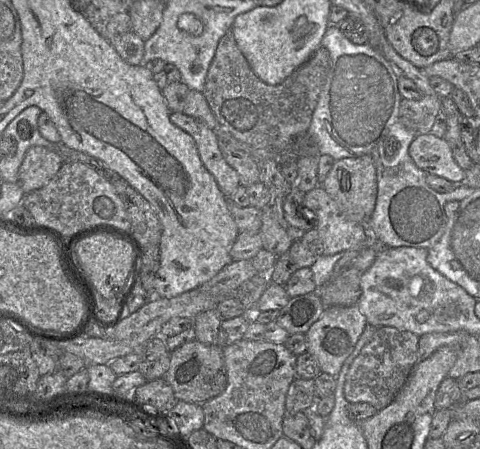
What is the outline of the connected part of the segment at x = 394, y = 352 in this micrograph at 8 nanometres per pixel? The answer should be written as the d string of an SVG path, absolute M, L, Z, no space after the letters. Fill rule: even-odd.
M391 326L376 329L371 340L362 348L351 364L344 384L349 403L369 403L377 411L387 407L404 386L417 363L419 336Z

